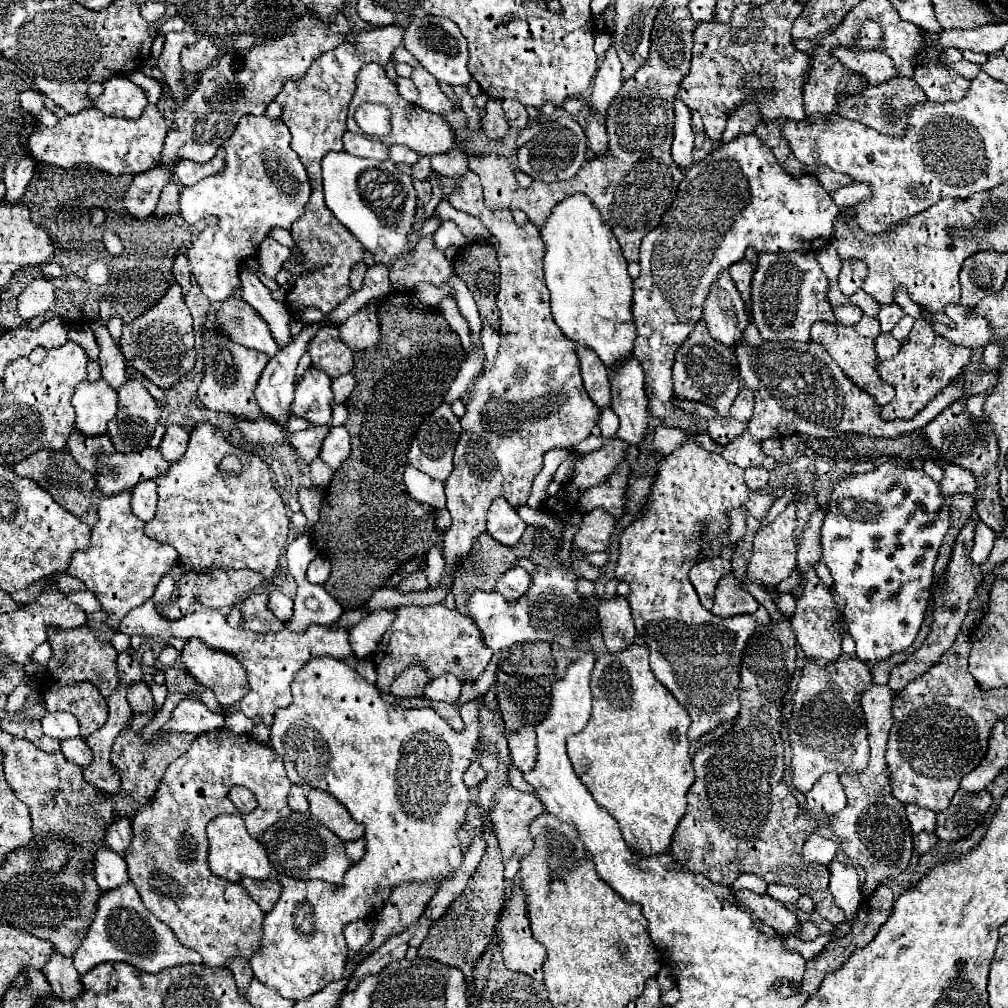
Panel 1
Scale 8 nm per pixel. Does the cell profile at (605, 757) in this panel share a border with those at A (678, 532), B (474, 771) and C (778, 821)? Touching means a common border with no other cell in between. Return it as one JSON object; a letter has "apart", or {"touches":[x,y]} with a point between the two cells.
{"A":{"touches":[669,691]},"B":"apart","C":{"touches":[686,804]}}

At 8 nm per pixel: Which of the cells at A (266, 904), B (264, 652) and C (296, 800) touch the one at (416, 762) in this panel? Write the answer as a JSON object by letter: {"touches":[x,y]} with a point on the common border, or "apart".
{"A":{"touches":[279,894]},"B":{"touches":[293,679]},"C":{"touches":[300,786]}}

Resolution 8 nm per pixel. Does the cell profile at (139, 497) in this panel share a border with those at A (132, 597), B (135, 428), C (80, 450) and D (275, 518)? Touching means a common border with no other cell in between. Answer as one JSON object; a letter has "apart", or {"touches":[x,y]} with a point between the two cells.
{"A":{"touches":[131,509]},"B":"apart","C":"apart","D":{"touches":[156,502]}}

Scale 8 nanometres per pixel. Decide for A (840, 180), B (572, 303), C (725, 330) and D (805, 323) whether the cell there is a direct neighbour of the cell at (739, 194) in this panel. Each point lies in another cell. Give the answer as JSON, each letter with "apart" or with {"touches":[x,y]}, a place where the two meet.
{"A":{"touches":[821,183]},"B":{"touches":[632,317]},"C":{"touches":[710,291]},"D":{"touches":[786,251]}}

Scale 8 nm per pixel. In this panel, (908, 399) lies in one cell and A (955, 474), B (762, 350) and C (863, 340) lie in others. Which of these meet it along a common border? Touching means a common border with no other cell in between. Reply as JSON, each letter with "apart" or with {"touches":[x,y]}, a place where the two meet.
{"A":"apart","B":{"touches":[917,413]},"C":{"touches":[887,382]}}

